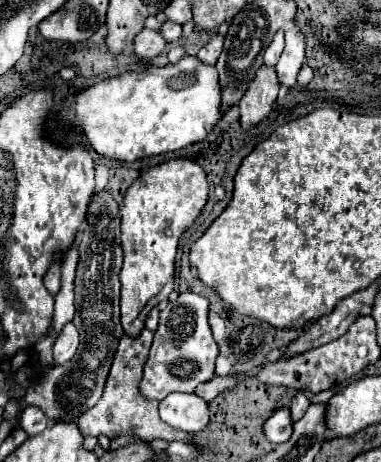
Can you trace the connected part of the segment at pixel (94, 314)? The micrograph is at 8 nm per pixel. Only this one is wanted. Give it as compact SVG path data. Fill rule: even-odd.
M101 191L91 199L79 239L79 263L75 277L77 311L73 317L73 325L81 335L79 351L75 353L75 359L63 365L55 365L51 371L47 371L39 383L27 389L25 395L25 403L39 407L49 419L75 421L83 411L101 399L117 343L123 337L123 327L119 321L119 269L123 263L119 225L121 215L115 199L107 191Z

